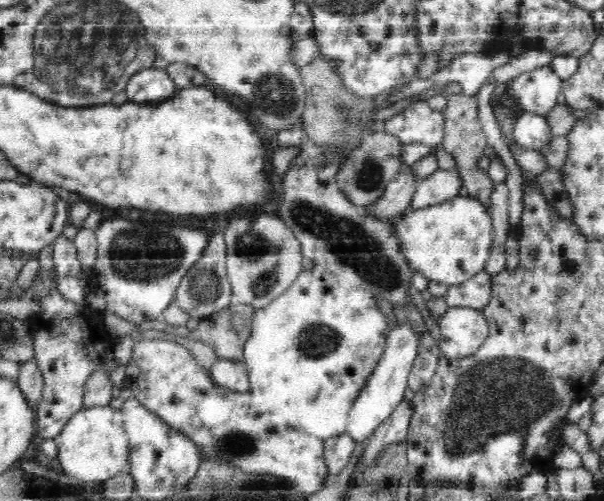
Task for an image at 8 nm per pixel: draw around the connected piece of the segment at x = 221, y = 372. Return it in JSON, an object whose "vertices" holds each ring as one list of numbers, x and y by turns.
{"vertices":[[217,358,208,373,217,386,239,393,249,391,248,371,244,361]]}

